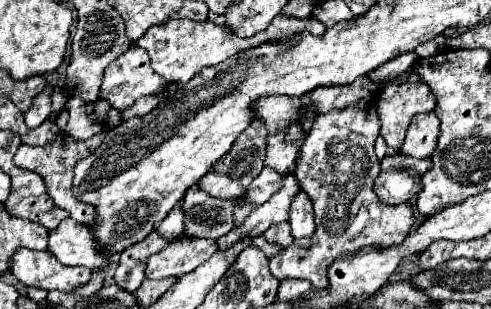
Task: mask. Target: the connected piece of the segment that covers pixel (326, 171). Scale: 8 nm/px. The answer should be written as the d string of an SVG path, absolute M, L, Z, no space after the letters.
M356 103L342 111L330 111L314 121L298 153L294 175L302 191L306 191L314 203L316 231L312 237L296 239L282 255L270 259L270 271L276 279L298 277L310 281L318 289L326 289L326 267L330 267L334 259L354 255L364 247L398 247L408 237L414 225L412 207L408 203L400 207L382 205L372 191L374 179L380 173L380 163L374 155L378 131L378 115L376 109L370 109L370 103Z

